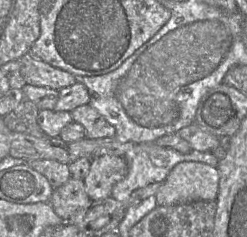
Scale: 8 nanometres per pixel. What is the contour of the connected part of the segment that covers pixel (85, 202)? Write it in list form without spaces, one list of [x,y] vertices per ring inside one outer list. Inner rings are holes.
[[[70,178],[65,184],[53,190],[50,205],[55,214],[68,221],[74,213],[86,209],[92,203],[85,192],[84,181]]]

